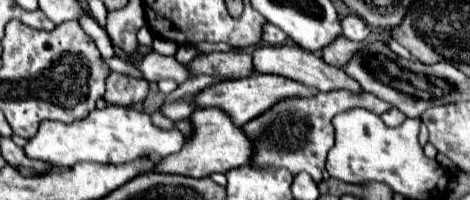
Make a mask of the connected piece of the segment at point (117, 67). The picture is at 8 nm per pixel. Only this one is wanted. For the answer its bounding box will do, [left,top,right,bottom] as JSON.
[103,56,141,78]

